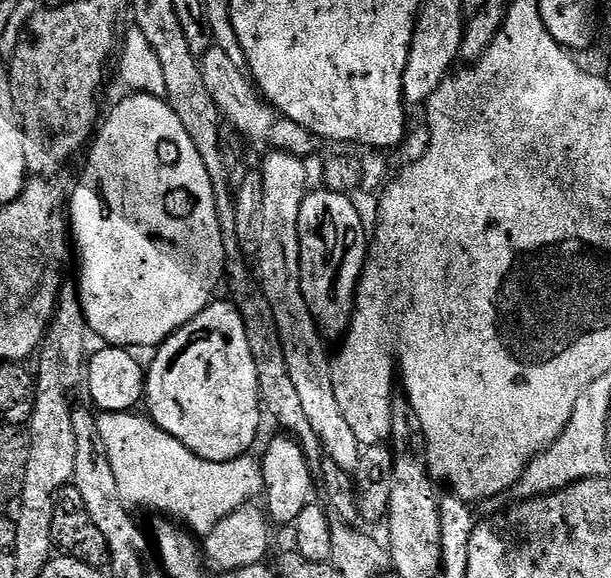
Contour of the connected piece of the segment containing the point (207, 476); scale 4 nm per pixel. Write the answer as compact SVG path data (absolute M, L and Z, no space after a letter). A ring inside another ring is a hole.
M111 411L109 413L102 413L97 416L96 428L98 432L98 442L101 446L102 452L106 455L106 461L112 469L112 477L116 479L116 489L123 504L127 508L135 509L134 507L147 507L150 511L163 511L163 516L169 517L171 520L177 521L179 524L185 525L195 536L203 537L219 522L222 518L228 517L234 510L240 509L242 506L249 504L251 501L257 500L258 495L263 494L264 488L262 484L262 468L257 462L254 463L250 457L243 457L240 459L233 459L232 461L224 461L217 463L216 461L208 461L201 459L196 453L192 453L187 449L179 439L173 439L167 431L161 429L154 423L153 419L147 417L145 414L127 413L124 411Z

